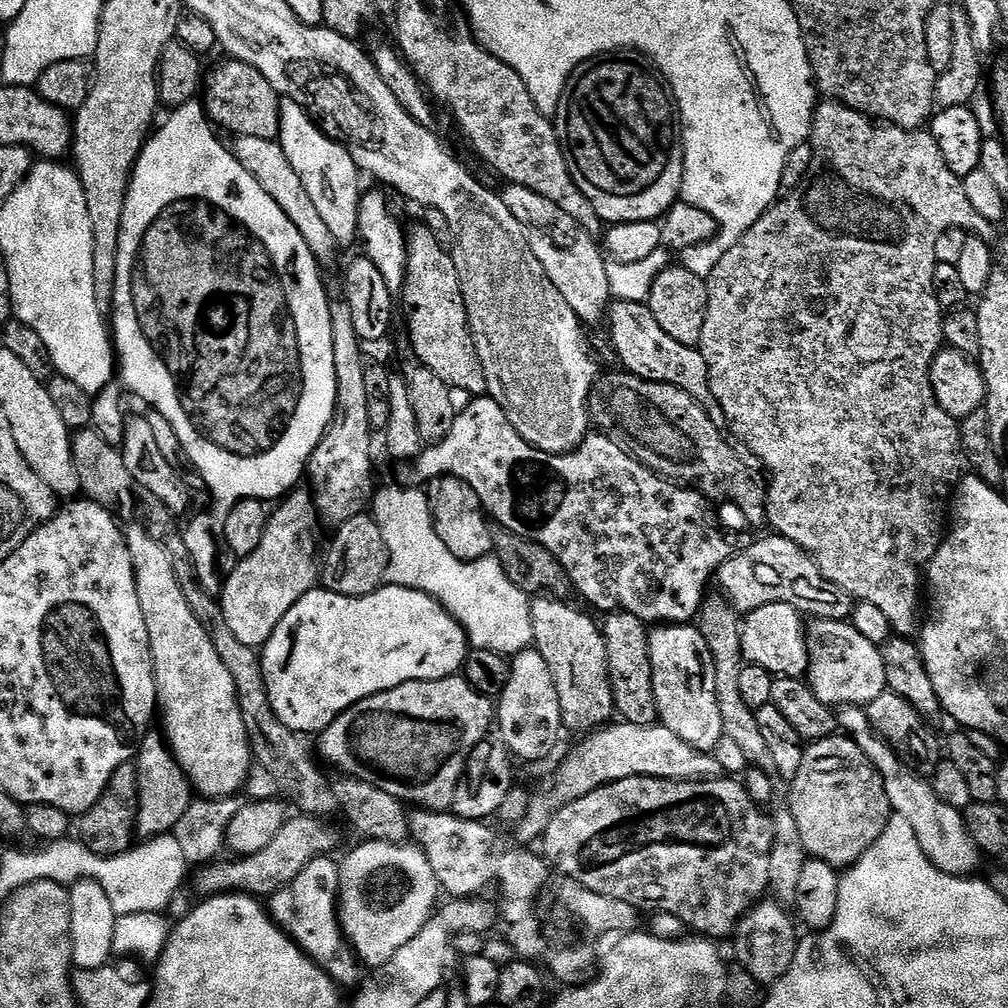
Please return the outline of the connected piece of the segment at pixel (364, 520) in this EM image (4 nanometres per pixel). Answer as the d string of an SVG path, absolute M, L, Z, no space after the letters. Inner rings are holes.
M371 515L355 516L346 521L345 524L339 525L335 529L336 537L332 540L332 545L328 548L328 553L323 553L322 567L318 577L319 583L327 590L334 594L343 596L365 596L374 594L385 583L384 575L388 565L388 551L386 550L386 538L382 538L382 530L378 522L373 520Z

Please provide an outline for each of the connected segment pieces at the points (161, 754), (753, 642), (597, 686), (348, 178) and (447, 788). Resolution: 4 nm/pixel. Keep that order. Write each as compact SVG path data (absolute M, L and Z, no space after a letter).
M145 735L138 745L138 751L134 756L136 770L136 831L135 835L140 838L160 836L171 833L172 828L178 822L182 814L185 814L193 802L194 790L188 783L188 776L180 769L180 763L172 757L172 749L168 747L163 735Z
M771 604L770 606L758 606L758 610L747 613L740 625L742 634L742 654L749 664L757 664L775 674L777 677L794 676L803 677L808 670L808 638L806 624L801 613L789 604Z
M540 594L532 600L532 621L534 622L535 651L546 658L546 666L550 666L550 678L554 678L554 690L558 690L558 706L560 707L560 723L565 729L579 734L588 734L599 730L613 719L616 707L614 694L610 686L610 674L606 662L606 642L599 623L596 624L583 612L583 607L575 608L567 599Z
M284 98L280 102L280 134L278 137L290 166L294 166L302 186L313 199L318 214L321 215L329 231L333 234L337 247L344 248L357 241L360 223L360 198L362 173L357 168L354 158L341 144L328 137L316 126L309 109L304 104Z
M463 675L447 676L441 680L415 680L374 694L334 718L334 722L319 733L319 759L333 764L345 777L384 790L405 805L430 812L447 812L456 797L456 789L464 779L464 767L470 754L486 739L491 728L493 731L493 701L478 694Z

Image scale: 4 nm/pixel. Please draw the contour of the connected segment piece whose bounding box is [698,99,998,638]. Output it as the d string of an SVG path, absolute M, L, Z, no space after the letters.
M825 99L816 105L816 113L812 119L810 143L812 146L812 161L808 167L808 174L804 177L802 183L783 198L777 199L768 212L762 214L762 218L758 218L758 222L754 222L754 226L750 226L750 230L746 230L742 234L742 238L738 238L738 242L734 242L734 246L730 246L730 250L726 250L726 254L722 254L722 258L711 265L712 273L707 273L706 276L708 286L706 326L702 326L702 338L698 347L702 358L706 358L706 370L708 371L710 390L714 394L714 398L718 398L718 406L722 406L722 414L724 415L724 424L727 431L737 441L740 439L768 467L768 472L772 475L768 480L768 484L766 480L766 499L768 501L767 523L769 525L772 524L771 531L777 536L785 536L787 540L794 542L800 549L808 553L814 563L822 570L822 574L826 578L830 578L830 582L834 582L834 586L842 586L842 590L846 590L846 594L850 594L853 601L861 604L869 604L870 606L878 606L878 610L882 610L882 614L886 614L886 618L890 622L895 635L912 638L918 632L916 615L919 614L920 608L922 612L922 577L925 575L928 563L934 558L936 551L940 549L940 543L944 541L946 535L946 517L950 512L950 501L953 499L956 485L962 479L962 471L960 472L960 460L962 464L960 425L954 417L946 414L946 410L942 410L938 398L934 398L934 390L930 382L932 363L944 344L945 318L945 313L941 309L938 298L934 298L934 270L937 266L934 246L938 246L940 235L946 234L946 230L950 230L951 228L963 228L965 232L977 236L980 240L987 240L989 242L995 241L994 238L998 228L997 225L991 224L986 218L982 218L982 214L978 214L978 210L974 210L974 206L970 206L970 201L966 199L963 179L958 174L954 174L954 170L950 170L950 166L946 166L946 158L942 158L942 150L938 150L938 142L934 142L931 131L917 130L911 132L905 128L893 128L883 122L873 120L871 116L862 114L850 106L839 104L837 100Z

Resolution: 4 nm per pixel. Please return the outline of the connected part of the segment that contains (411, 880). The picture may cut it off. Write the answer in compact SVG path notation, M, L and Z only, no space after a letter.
M365 839L340 865L340 895L338 897L338 923L344 929L345 937L352 946L353 952L361 965L368 964L375 970L383 969L394 953L406 946L422 926L432 917L442 896L442 889L434 870L430 870L430 862L419 846L412 842L391 844L388 840Z

